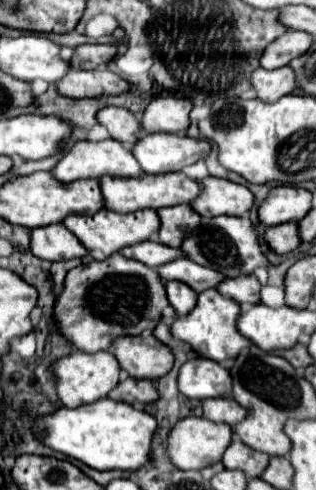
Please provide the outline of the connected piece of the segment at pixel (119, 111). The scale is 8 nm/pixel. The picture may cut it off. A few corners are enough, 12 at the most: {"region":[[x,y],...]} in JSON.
{"region":[[105,106],[97,114],[111,138],[135,146],[141,122],[133,112]]}

